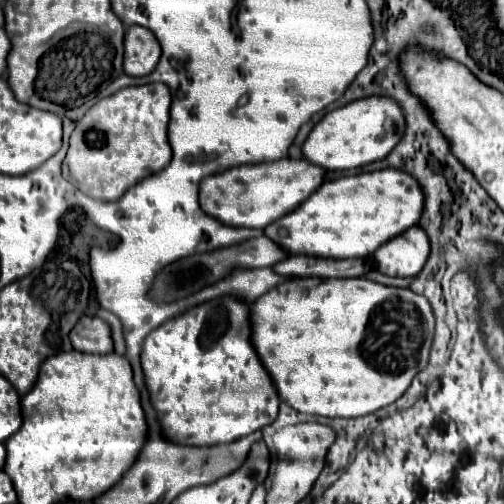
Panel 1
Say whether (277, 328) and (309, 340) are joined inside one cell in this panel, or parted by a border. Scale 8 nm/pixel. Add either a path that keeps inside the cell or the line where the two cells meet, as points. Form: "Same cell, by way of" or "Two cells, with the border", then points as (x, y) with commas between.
Same cell, by way of (284, 340)

